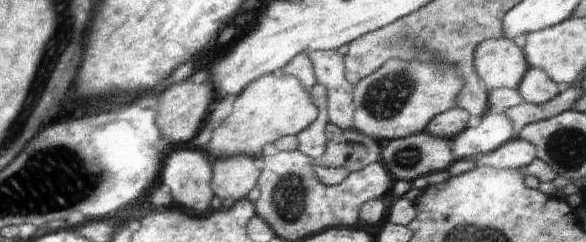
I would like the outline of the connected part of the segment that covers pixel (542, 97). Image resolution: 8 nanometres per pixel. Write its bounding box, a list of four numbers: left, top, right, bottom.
[517,67,563,104]

